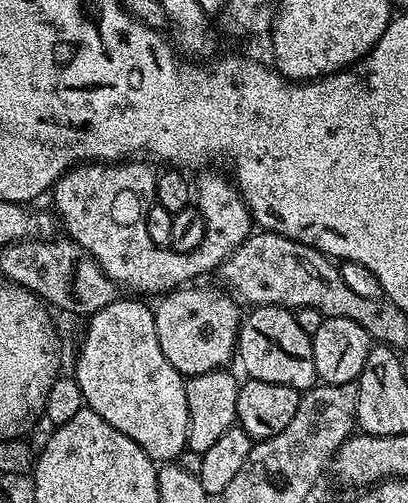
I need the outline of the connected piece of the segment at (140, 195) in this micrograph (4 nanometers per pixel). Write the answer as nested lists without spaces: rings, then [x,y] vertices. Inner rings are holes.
[[[125,159],[123,161],[117,161],[113,163],[101,163],[101,162],[91,162],[82,163],[74,168],[70,169],[63,176],[56,181],[52,188],[52,196],[54,195],[54,205],[68,231],[67,236],[76,242],[91,254],[96,262],[106,271],[106,275],[109,275],[116,282],[117,286],[121,288],[128,288],[132,291],[136,291],[138,295],[144,295],[140,293],[156,293],[155,295],[162,295],[166,292],[171,292],[175,288],[181,288],[186,284],[195,282],[192,281],[210,271],[215,272],[220,265],[223,263],[225,258],[227,258],[233,251],[235,251],[240,243],[246,238],[248,238],[254,231],[254,222],[252,220],[252,215],[248,209],[248,205],[244,201],[244,197],[238,192],[234,192],[234,185],[227,176],[223,177],[220,173],[208,173],[209,171],[204,171],[199,174],[200,182],[195,182],[194,185],[194,201],[198,206],[200,213],[204,217],[204,222],[206,223],[206,235],[202,239],[202,242],[194,249],[192,252],[178,252],[174,251],[170,247],[165,247],[154,243],[154,239],[150,237],[150,231],[146,231],[146,215],[150,211],[150,207],[157,204],[156,200],[156,178],[158,176],[157,170],[152,170],[150,166],[147,165],[149,162],[144,159]]]

